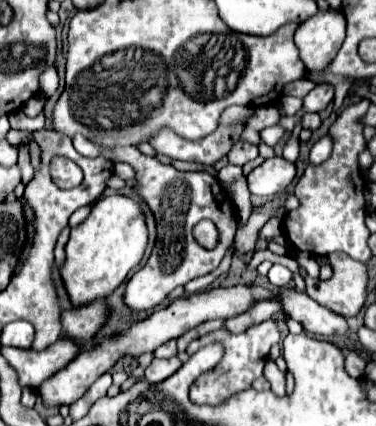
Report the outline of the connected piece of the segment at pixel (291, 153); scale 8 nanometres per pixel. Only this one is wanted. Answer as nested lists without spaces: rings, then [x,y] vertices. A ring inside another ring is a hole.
[[[299,120],[293,131],[291,132],[291,138],[289,138],[289,142],[287,142],[287,146],[285,146],[285,150],[283,150],[283,158],[285,160],[289,160],[289,162],[295,162],[297,160],[297,154],[299,154],[299,134],[302,130],[301,121]]]

